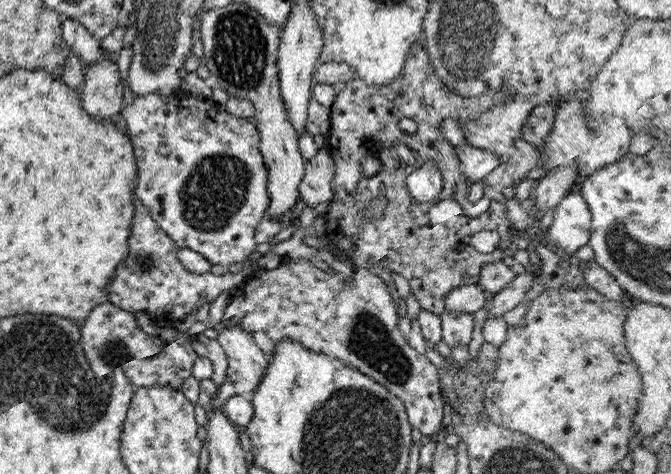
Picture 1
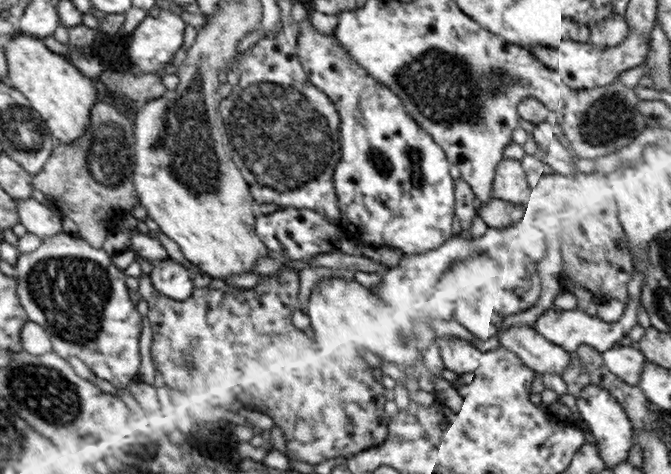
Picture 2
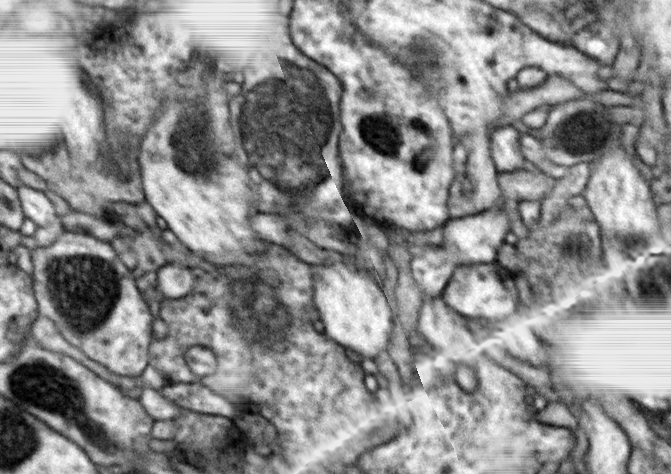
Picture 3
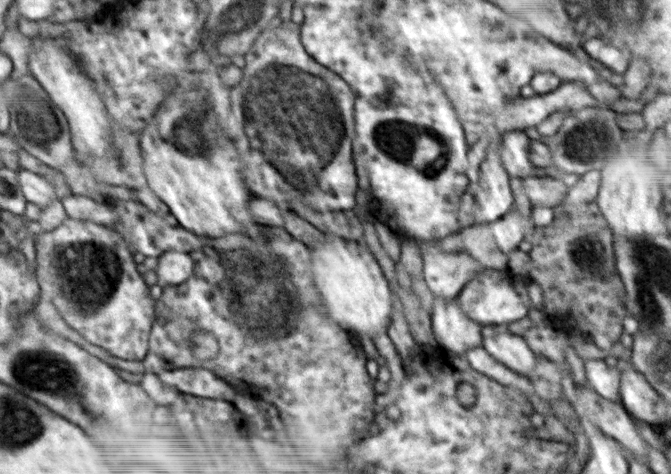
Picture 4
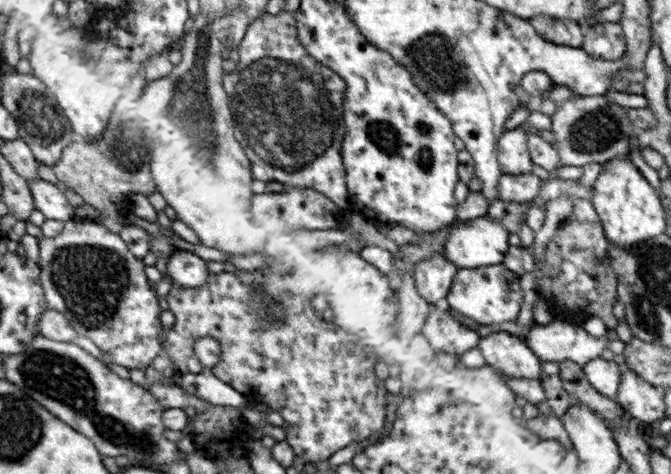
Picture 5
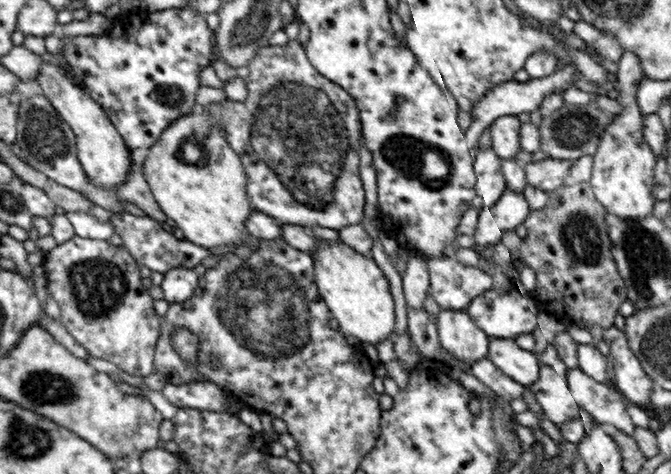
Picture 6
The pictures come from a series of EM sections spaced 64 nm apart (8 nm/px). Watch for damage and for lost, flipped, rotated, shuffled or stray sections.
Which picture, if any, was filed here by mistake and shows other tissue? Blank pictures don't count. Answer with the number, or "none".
1

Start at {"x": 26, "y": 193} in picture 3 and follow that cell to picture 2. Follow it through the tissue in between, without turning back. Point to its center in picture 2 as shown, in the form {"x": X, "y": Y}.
{"x": 37, "y": 219}

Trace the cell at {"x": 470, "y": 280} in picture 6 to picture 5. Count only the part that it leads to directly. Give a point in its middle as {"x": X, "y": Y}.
{"x": 434, "y": 278}

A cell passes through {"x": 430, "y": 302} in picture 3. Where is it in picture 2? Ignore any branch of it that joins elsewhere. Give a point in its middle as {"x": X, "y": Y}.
{"x": 459, "y": 356}

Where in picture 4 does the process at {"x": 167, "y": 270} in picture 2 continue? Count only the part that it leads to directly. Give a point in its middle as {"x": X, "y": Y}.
{"x": 173, "y": 267}

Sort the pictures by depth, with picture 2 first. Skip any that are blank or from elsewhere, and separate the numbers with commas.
2, 5, 3, 4, 6

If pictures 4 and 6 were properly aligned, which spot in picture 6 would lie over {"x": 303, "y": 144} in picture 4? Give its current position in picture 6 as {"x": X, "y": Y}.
{"x": 309, "y": 159}

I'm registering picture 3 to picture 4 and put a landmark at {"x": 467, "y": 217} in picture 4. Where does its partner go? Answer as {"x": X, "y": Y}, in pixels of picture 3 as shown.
{"x": 454, "y": 210}

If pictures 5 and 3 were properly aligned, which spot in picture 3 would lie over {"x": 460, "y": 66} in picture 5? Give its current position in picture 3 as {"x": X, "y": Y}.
{"x": 454, "y": 65}

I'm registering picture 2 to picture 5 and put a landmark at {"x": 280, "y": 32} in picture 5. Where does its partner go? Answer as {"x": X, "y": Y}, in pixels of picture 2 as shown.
{"x": 277, "y": 57}

